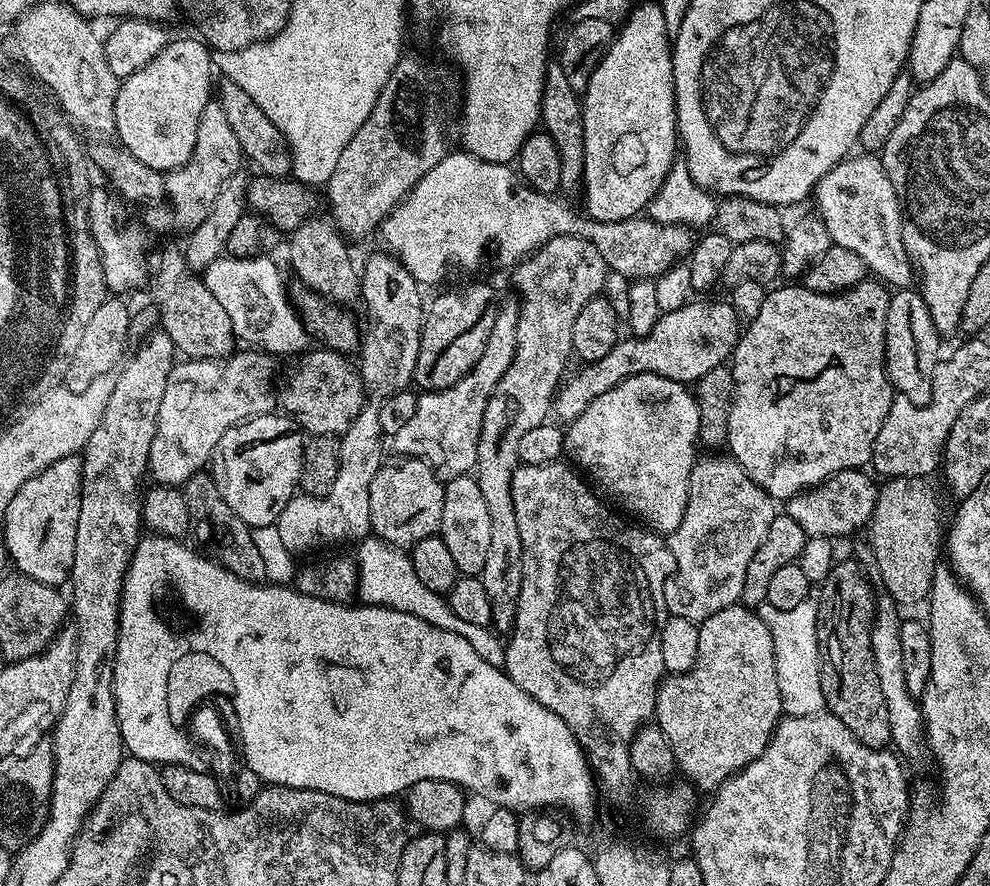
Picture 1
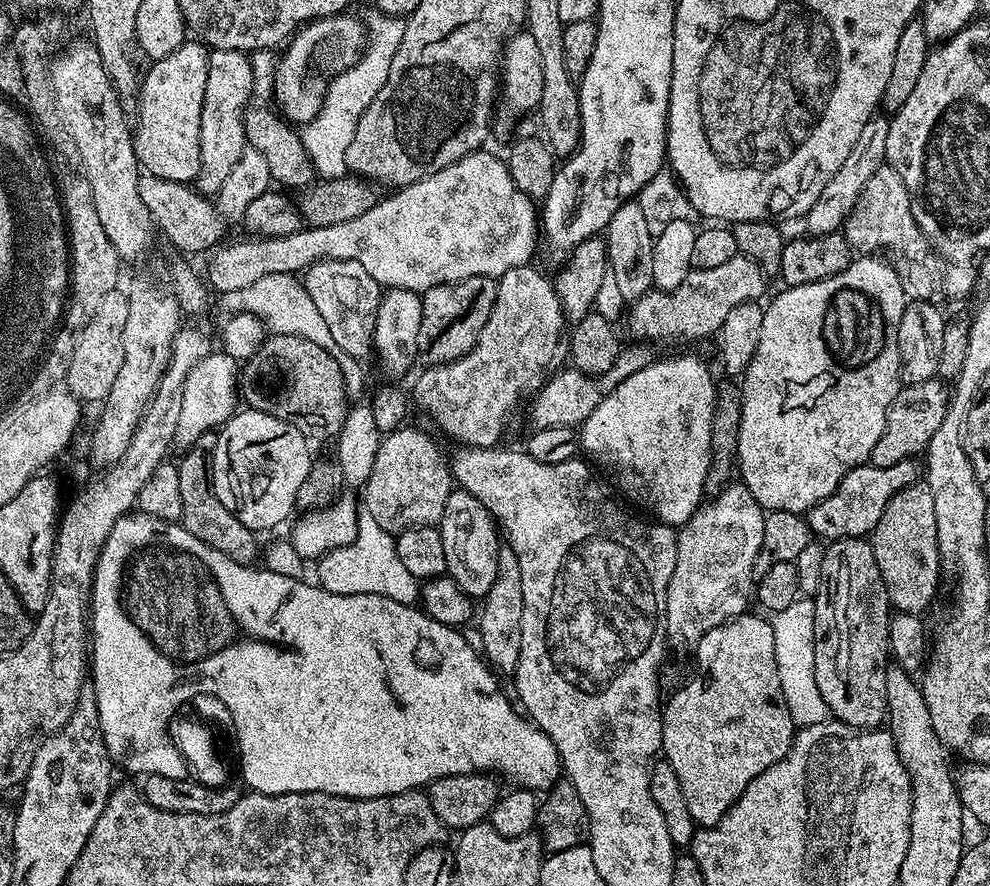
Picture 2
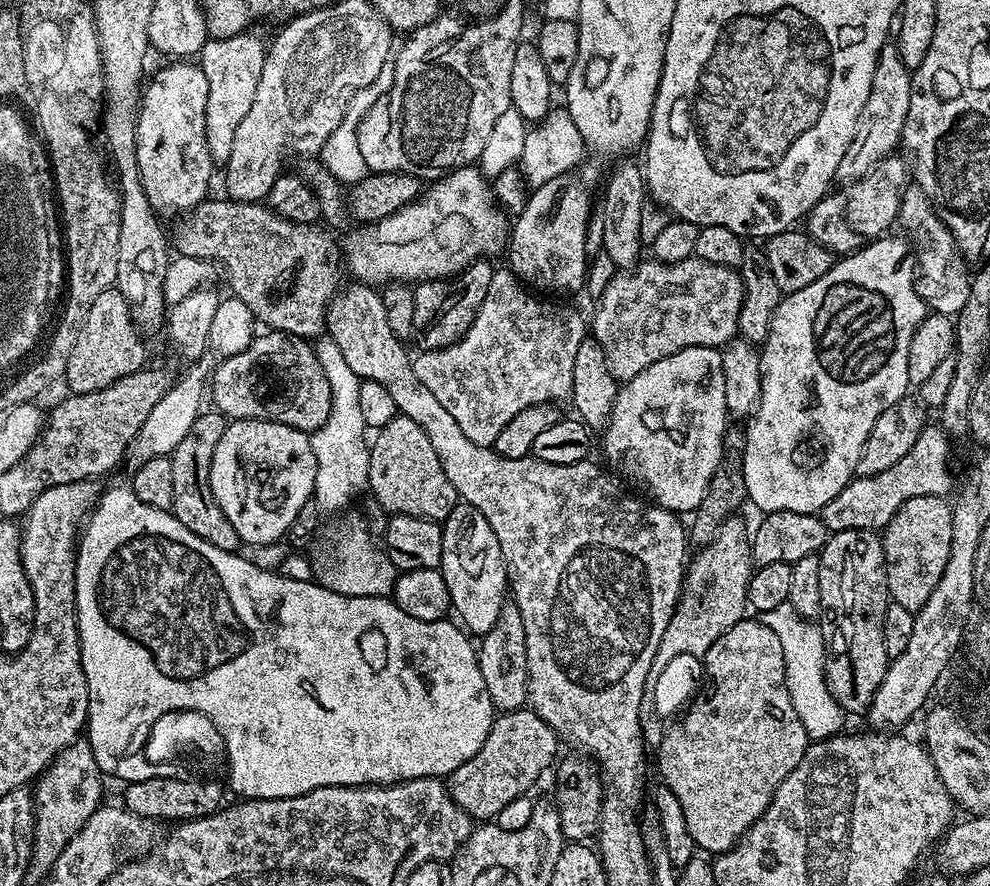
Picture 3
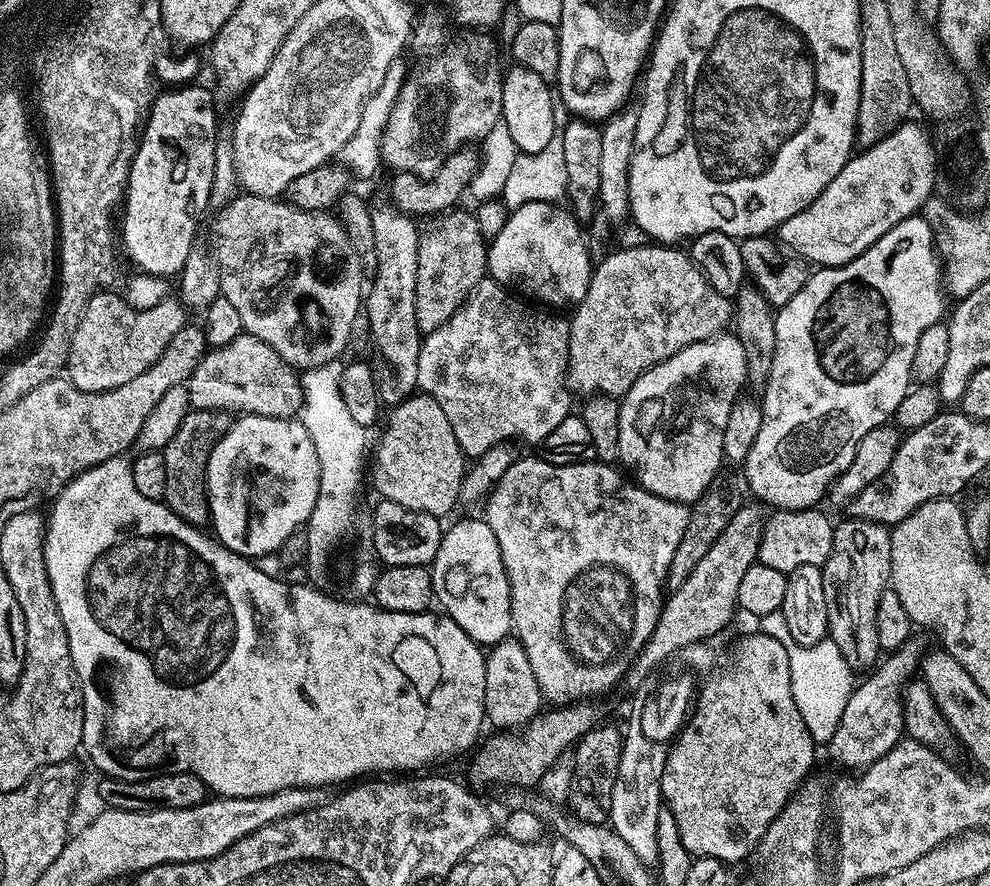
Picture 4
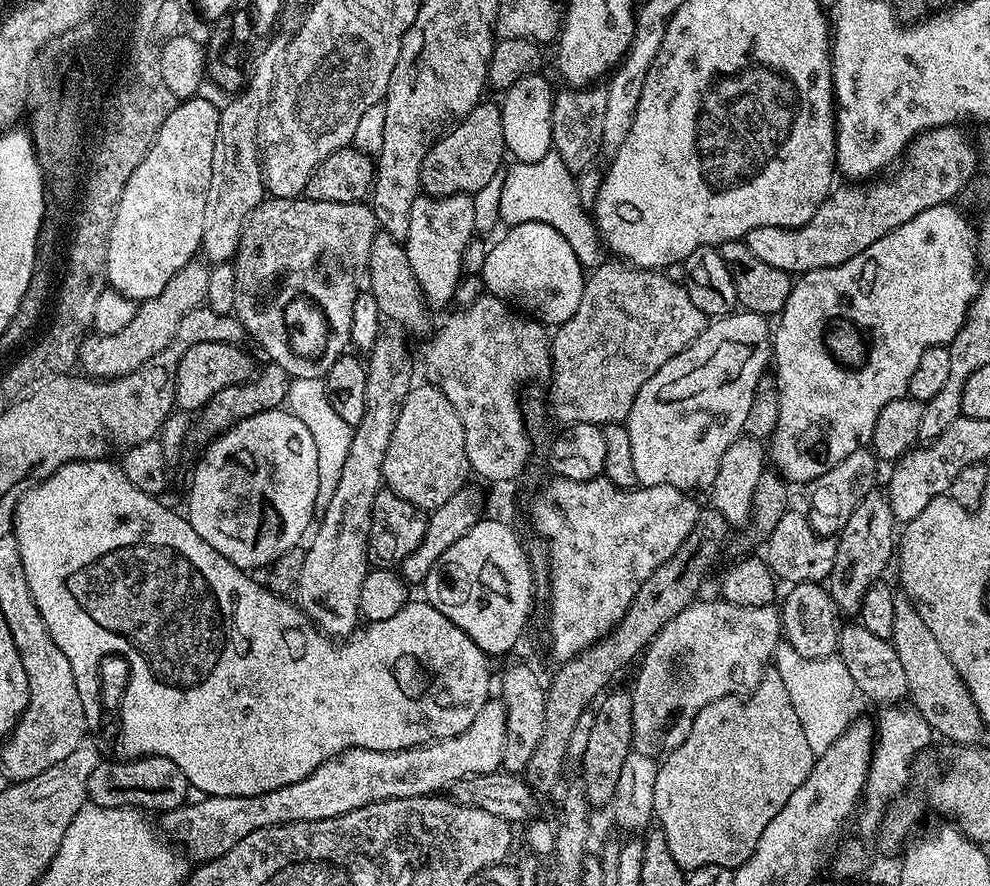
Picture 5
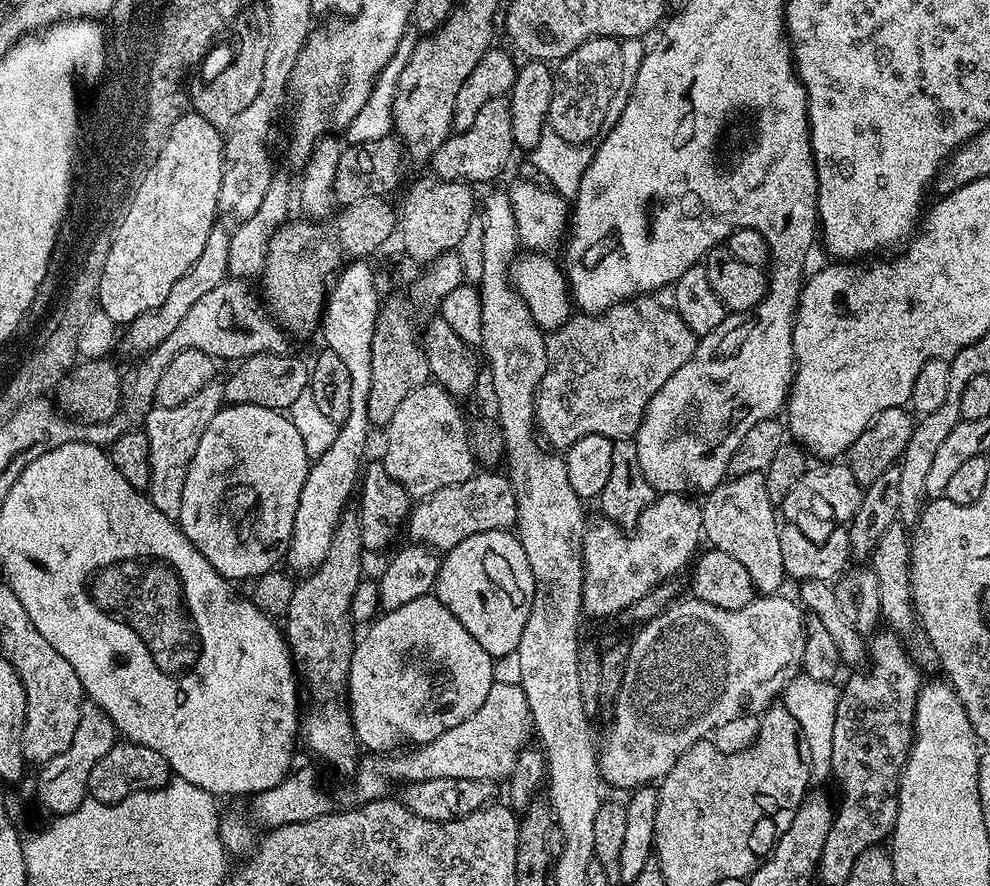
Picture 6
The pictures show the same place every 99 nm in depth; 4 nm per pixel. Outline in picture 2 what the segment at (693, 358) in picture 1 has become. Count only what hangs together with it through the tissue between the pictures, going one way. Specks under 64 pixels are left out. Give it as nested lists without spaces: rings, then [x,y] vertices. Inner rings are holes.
[[[632,342],[629,348],[628,345],[621,347],[618,358],[614,360],[614,365],[598,376],[587,376],[571,366],[565,367],[566,370],[562,372],[553,373],[537,389],[532,398],[534,400],[530,408],[531,427],[534,430],[550,429],[555,426],[579,427],[594,412],[595,406],[598,406],[606,394],[612,393],[626,378],[630,378],[630,375],[651,363],[654,356],[651,350],[653,351],[644,342]]]

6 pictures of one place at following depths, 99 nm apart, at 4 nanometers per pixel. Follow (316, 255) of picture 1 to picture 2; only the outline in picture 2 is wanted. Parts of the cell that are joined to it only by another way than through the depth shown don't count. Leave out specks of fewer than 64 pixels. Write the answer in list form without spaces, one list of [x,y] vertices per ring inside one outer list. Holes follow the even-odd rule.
[[[320,259],[309,265],[303,273],[302,283],[342,350],[355,360],[367,361],[367,356],[371,357],[374,352],[372,339],[382,295],[381,284],[358,262],[332,259]]]

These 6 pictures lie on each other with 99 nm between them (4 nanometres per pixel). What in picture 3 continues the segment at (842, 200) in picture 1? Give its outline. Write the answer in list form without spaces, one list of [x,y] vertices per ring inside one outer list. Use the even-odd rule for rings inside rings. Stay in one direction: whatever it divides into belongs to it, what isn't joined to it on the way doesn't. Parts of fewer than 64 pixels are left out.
[[[914,182],[909,183],[907,190],[904,191],[898,224],[899,227],[905,228],[903,231],[909,237],[916,236],[916,240],[914,239],[914,252],[918,257],[916,289],[924,300],[925,306],[938,316],[949,318],[959,316],[962,306],[966,306],[966,298],[970,298],[972,289],[970,271],[968,272],[967,268],[969,265],[960,249],[957,248],[956,239],[952,236],[951,230],[936,217],[932,202]]]

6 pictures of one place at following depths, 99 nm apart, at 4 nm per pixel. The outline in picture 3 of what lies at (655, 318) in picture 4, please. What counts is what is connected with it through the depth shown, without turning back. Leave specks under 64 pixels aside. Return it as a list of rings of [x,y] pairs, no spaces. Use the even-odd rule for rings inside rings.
[[[697,255],[673,264],[665,264],[655,258],[646,260],[637,263],[631,271],[624,270],[614,276],[605,292],[595,301],[596,317],[590,320],[591,335],[602,346],[608,368],[618,382],[633,380],[663,356],[678,354],[678,350],[683,348],[720,348],[738,332],[738,314],[744,301],[744,287],[737,269],[706,262]]]

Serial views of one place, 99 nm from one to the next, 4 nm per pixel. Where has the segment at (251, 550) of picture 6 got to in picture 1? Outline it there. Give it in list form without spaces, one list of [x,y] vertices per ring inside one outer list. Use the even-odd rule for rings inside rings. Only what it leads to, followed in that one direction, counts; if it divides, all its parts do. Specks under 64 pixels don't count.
[[[276,415],[255,416],[253,420],[245,420],[243,424],[226,430],[226,434],[218,438],[218,446],[210,461],[210,471],[218,486],[218,494],[226,498],[226,506],[230,506],[230,510],[234,510],[234,514],[238,514],[238,518],[242,518],[242,522],[251,529],[275,524],[286,504],[298,492],[306,436],[291,415]]]

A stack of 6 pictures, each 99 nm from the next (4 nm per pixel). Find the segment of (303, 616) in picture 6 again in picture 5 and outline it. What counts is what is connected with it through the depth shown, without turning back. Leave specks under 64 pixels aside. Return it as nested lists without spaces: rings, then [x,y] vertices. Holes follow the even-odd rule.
[[[381,331],[366,356],[368,377],[366,378],[366,414],[362,422],[353,428],[350,438],[350,454],[346,454],[346,462],[342,466],[342,478],[338,478],[338,486],[334,486],[334,494],[330,494],[330,502],[323,505],[322,515],[311,533],[312,545],[307,545],[302,574],[296,583],[295,603],[301,612],[324,633],[333,638],[347,638],[356,631],[362,617],[359,608],[362,582],[370,569],[368,558],[368,539],[370,538],[370,518],[374,510],[374,498],[382,491],[384,471],[382,462],[386,462],[386,446],[390,446],[390,434],[394,434],[394,426],[398,423],[398,414],[402,410],[402,402],[414,387],[412,380],[412,356],[408,353],[408,344],[404,341],[405,333]]]

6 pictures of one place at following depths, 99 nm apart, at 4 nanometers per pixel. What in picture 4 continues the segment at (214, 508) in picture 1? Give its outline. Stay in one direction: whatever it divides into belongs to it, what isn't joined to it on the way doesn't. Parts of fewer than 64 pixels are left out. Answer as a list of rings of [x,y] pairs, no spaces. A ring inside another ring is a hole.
[[[198,408],[184,417],[174,438],[163,445],[166,462],[166,494],[163,503],[178,518],[187,524],[204,526],[209,523],[208,515],[208,455],[218,446],[218,442],[232,429],[234,420],[229,413],[213,408]]]

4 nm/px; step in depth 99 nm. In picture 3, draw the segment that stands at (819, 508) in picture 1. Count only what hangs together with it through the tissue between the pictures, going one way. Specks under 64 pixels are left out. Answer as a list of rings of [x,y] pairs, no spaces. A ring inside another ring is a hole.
[[[925,426],[918,434],[918,442],[910,446],[906,458],[898,458],[890,470],[882,470],[873,476],[857,475],[844,487],[842,494],[838,494],[838,498],[830,498],[818,513],[829,533],[859,528],[883,530],[903,504],[910,502],[910,498],[947,497],[952,488],[951,443],[953,441],[943,428]]]

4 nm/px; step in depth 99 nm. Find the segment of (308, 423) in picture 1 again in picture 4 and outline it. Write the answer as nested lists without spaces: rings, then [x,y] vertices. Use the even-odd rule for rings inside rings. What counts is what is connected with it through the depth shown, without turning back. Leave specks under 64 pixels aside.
[[[247,334],[220,348],[209,347],[186,382],[188,403],[193,409],[213,408],[229,414],[295,417],[304,403],[304,386],[297,369],[266,342]]]

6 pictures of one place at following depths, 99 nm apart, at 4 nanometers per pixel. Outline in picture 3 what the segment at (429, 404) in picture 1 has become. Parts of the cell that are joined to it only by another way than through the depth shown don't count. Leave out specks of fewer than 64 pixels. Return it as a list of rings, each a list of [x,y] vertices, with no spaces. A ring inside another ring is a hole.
[[[507,266],[497,267],[490,278],[490,290],[486,290],[486,298],[463,338],[445,348],[429,352],[421,351],[420,357],[417,355],[413,359],[414,374],[418,374],[418,378],[422,378],[422,386],[427,386],[430,389],[430,394],[434,394],[434,398],[438,398],[438,402],[442,402],[442,406],[446,406],[446,410],[450,410],[450,414],[457,420],[458,426],[462,426],[462,434],[466,434],[466,438],[470,438],[470,442],[492,446],[495,439],[498,438],[498,434],[502,433],[502,428],[522,410],[535,404],[551,404],[559,402],[558,400],[567,401],[571,397],[572,383],[574,382],[574,358],[578,354],[578,346],[582,346],[582,342],[586,339],[586,320],[583,320],[574,309],[567,308],[564,304],[551,304],[548,300],[551,299],[541,298],[529,291],[512,273],[511,268]]]

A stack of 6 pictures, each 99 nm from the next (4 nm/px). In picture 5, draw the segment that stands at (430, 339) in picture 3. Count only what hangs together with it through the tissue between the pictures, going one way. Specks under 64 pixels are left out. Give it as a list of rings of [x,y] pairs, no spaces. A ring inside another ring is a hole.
[[[421,194],[416,197],[414,206],[410,206],[410,228],[406,230],[402,245],[414,278],[417,279],[421,294],[428,306],[433,309],[443,304],[452,304],[465,275],[464,252],[473,243],[474,202],[472,196],[430,196]]]

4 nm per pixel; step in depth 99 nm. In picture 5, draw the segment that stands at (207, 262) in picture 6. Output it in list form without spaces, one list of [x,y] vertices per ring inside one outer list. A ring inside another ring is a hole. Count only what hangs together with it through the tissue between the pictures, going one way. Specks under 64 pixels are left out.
[[[192,259],[189,264],[182,266],[182,270],[174,274],[174,278],[170,278],[170,282],[166,282],[166,290],[162,290],[162,294],[143,301],[137,307],[134,318],[130,318],[130,322],[126,322],[122,330],[105,336],[99,334],[85,336],[80,343],[78,357],[83,375],[97,380],[113,380],[138,370],[138,366],[154,358],[158,350],[166,350],[170,338],[174,338],[178,330],[178,322],[182,322],[187,312],[201,307],[207,301],[209,271],[209,265],[203,259]]]

